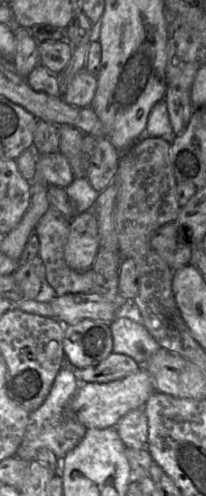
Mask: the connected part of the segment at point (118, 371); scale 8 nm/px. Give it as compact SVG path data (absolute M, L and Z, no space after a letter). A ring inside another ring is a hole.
M112 352L96 366L77 370L76 378L81 384L109 383L136 373L140 367L131 357Z

